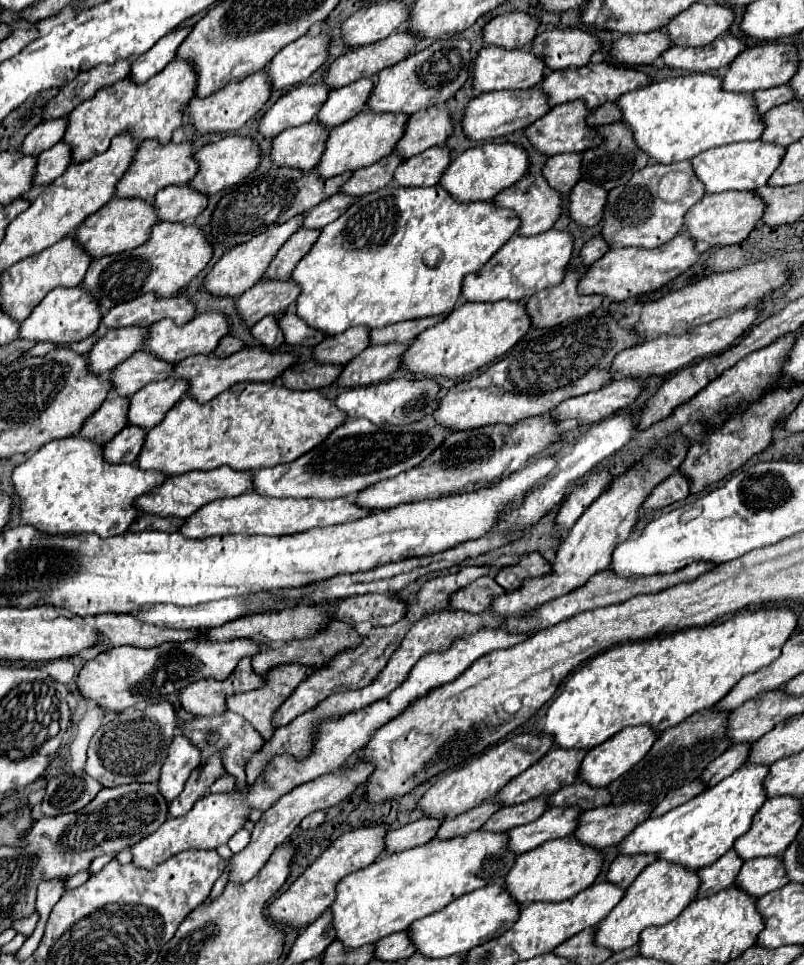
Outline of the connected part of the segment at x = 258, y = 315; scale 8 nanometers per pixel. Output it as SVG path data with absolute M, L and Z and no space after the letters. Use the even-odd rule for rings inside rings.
M264 281L244 291L236 299L236 309L246 327L256 325L266 315L280 315L298 297L298 287L290 281Z

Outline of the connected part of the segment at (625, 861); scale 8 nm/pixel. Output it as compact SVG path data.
M634 855L634 857L616 857L608 869L608 883L618 885L620 889L628 889L630 883L638 877L638 873L650 865L656 857L652 855Z

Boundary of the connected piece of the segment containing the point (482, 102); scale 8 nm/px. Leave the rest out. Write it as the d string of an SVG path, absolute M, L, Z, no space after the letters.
M538 89L482 93L480 97L474 97L468 101L464 115L462 115L462 131L472 141L496 139L496 137L514 133L518 129L524 129L532 121L538 121L538 117L544 117L548 113L548 109L550 109L550 105L546 103L546 97L542 97L542 93Z

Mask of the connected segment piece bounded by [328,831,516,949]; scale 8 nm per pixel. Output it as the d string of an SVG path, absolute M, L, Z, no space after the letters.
M474 831L466 837L454 837L446 841L432 839L426 845L418 845L414 849L382 855L372 865L350 873L336 885L336 899L328 907L332 913L332 927L336 933L336 941L344 945L344 949L358 949L368 943L376 943L392 933L404 931L412 921L422 919L438 909L446 907L456 897L480 889L488 883L502 883L502 877L512 867L516 855L506 849L506 833L488 833L488 831Z

